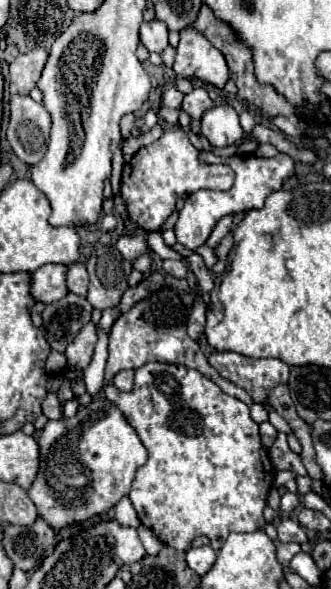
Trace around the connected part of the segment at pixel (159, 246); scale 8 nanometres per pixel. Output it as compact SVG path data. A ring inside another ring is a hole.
M159 231L150 232L148 234L148 244L150 246L150 249L154 253L159 255L163 260L164 259L174 259L174 260L183 259L183 257L181 257L180 254L178 254L172 248L168 247L165 244L162 234Z

